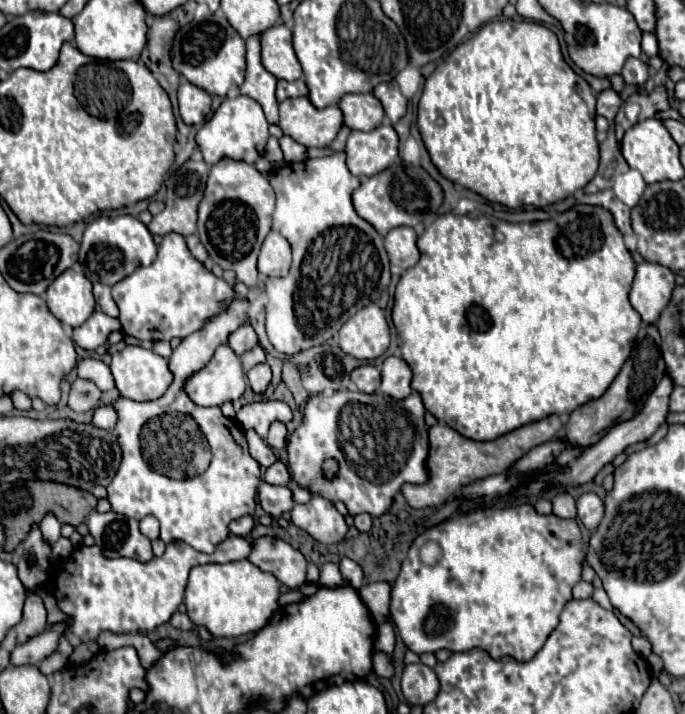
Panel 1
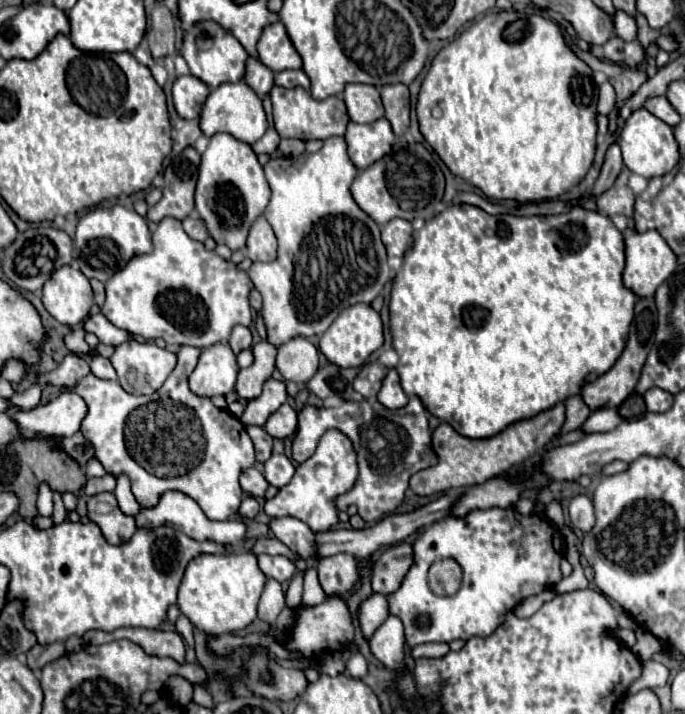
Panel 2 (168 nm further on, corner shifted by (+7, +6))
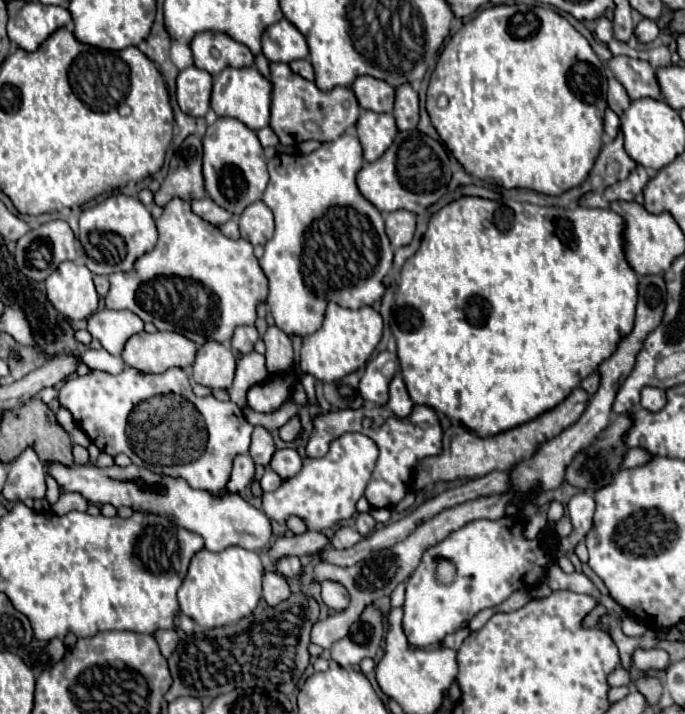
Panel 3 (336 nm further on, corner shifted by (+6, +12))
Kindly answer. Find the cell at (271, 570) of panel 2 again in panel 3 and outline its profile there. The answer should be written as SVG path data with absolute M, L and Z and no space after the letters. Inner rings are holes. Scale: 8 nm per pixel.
M293 556L293 558L281 558L281 560L277 562L277 570L279 570L283 576L293 578L293 576L297 576L297 574L303 572L303 566L301 566L301 560Z

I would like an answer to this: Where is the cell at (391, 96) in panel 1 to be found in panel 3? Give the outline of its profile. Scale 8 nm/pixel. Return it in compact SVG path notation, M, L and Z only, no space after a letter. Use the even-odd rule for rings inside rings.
M403 84L395 94L395 110L393 116L397 120L399 130L413 130L419 122L419 96L411 84Z

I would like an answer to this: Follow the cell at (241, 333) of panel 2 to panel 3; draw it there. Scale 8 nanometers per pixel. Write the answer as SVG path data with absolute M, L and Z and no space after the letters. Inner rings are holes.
M239 326L233 334L233 340L231 340L231 346L241 352L241 354L247 354L253 350L253 344L257 342L259 334L255 330L255 326Z

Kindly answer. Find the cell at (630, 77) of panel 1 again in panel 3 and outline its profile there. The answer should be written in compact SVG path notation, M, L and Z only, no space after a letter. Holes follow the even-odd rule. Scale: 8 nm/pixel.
M643 18L643 20L637 24L637 28L635 28L635 36L637 36L641 42L645 42L645 44L653 42L653 40L657 38L657 34L659 34L659 28L657 28L657 24L655 24L653 20L649 20L649 18Z

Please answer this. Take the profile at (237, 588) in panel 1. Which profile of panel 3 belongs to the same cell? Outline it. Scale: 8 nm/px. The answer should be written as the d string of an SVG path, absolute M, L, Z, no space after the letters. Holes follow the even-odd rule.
M229 546L225 552L215 554L203 548L191 558L189 572L177 592L181 612L193 618L197 628L203 631L233 624L255 610L261 598L261 578L263 564L257 552L241 546Z

